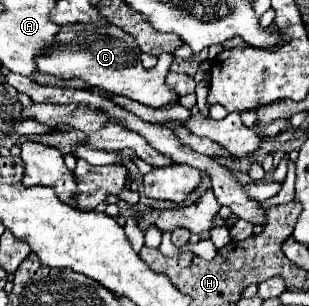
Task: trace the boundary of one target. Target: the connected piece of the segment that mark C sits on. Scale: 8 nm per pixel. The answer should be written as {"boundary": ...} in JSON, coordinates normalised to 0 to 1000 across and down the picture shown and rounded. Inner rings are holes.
{"boundary":[[[285,75],[207,82],[181,127],[188,141],[168,160],[168,173],[117,193],[123,225],[136,239],[207,252],[207,258],[252,252],[265,265],[285,265],[298,284],[382,304],[382,310],[408,310],[492,356],[544,350],[550,337],[583,324],[583,310],[563,304],[563,291],[537,278],[537,245],[563,199],[557,173],[511,180],[505,219],[466,225],[453,199],[460,167],[447,160],[434,121],[421,121],[414,108],[401,108],[395,95],[369,82],[356,88],[317,88],[317,82],[285,82]]]}

